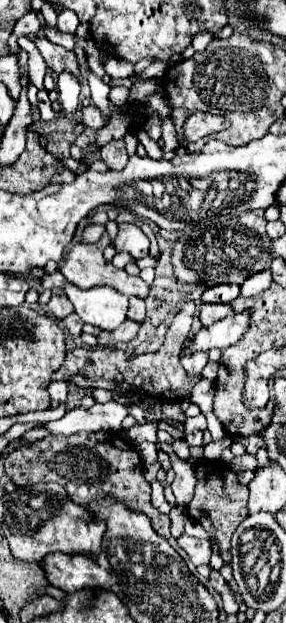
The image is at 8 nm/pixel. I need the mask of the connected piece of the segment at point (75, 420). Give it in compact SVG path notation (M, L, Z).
M117 401L109 403L95 403L91 409L69 409L61 419L43 423L41 427L49 429L55 435L73 435L79 431L121 431L121 421L127 417L125 405Z

